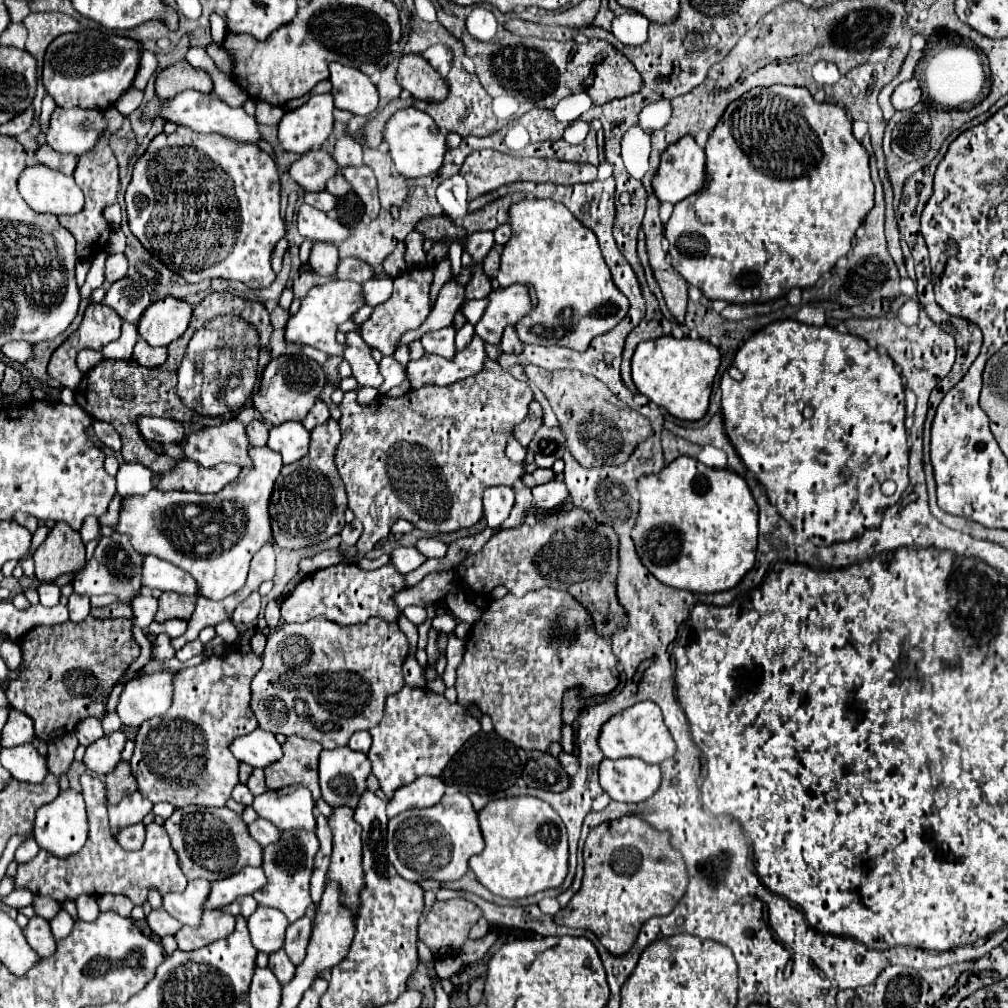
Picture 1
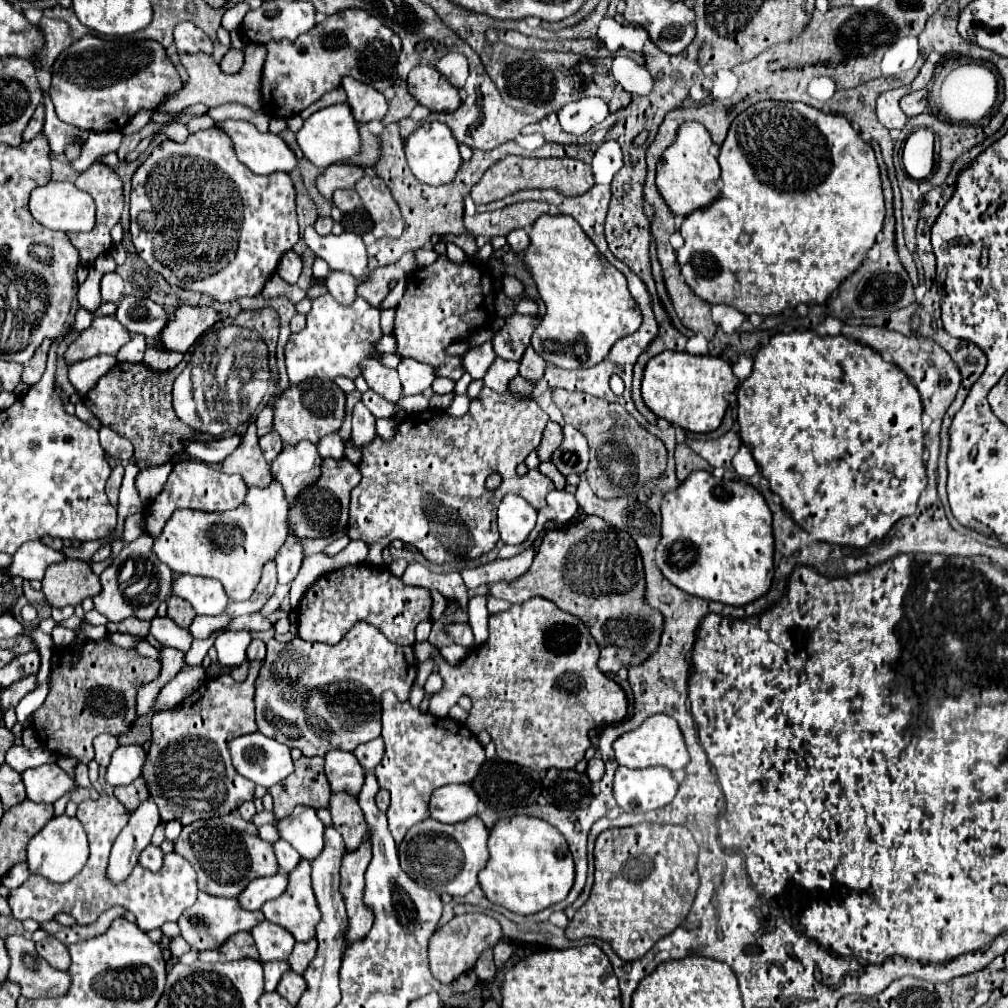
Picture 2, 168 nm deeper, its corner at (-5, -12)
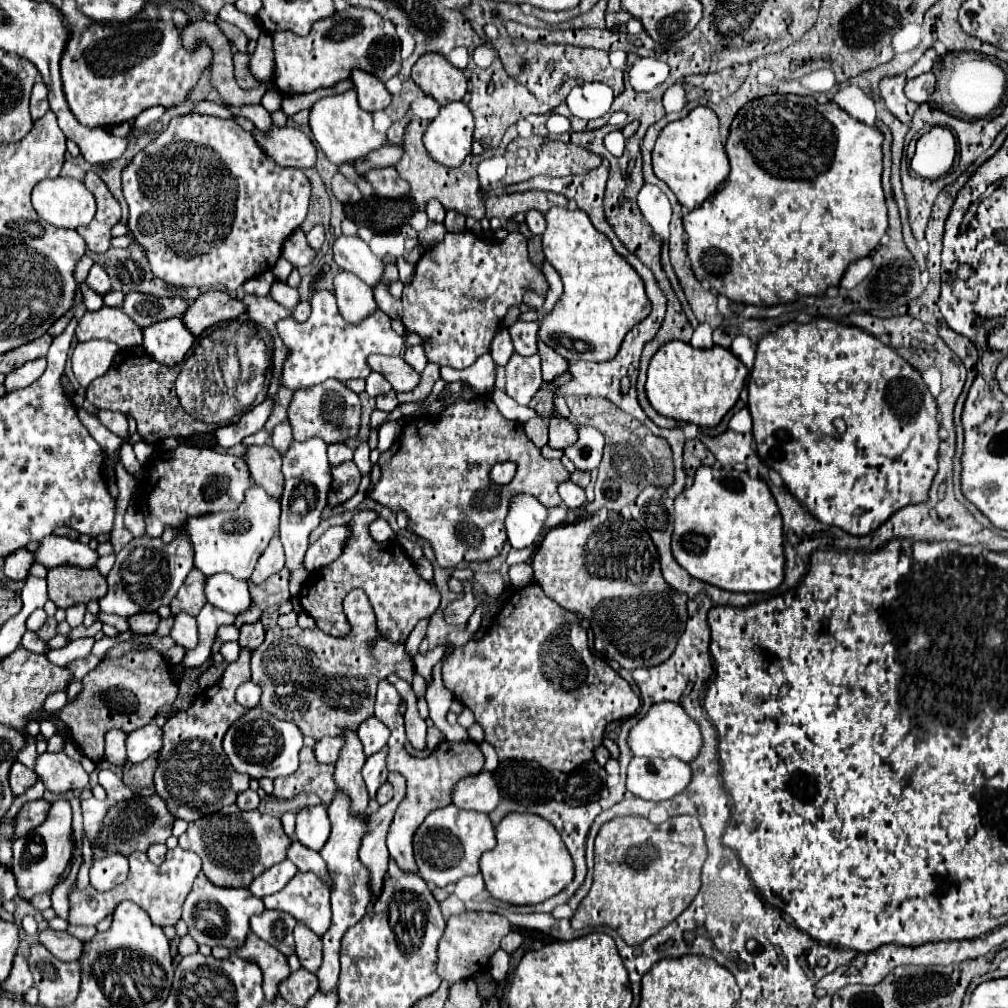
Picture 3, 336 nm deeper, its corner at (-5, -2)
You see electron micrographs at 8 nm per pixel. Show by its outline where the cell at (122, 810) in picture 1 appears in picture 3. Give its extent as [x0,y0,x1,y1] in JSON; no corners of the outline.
[89,855,129,893]

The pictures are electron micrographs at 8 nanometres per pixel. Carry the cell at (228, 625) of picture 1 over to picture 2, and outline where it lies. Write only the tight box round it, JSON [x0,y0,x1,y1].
[149,617,191,651]

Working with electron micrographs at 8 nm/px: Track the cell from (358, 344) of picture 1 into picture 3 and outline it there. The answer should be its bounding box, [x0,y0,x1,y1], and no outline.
[369,355,421,391]

